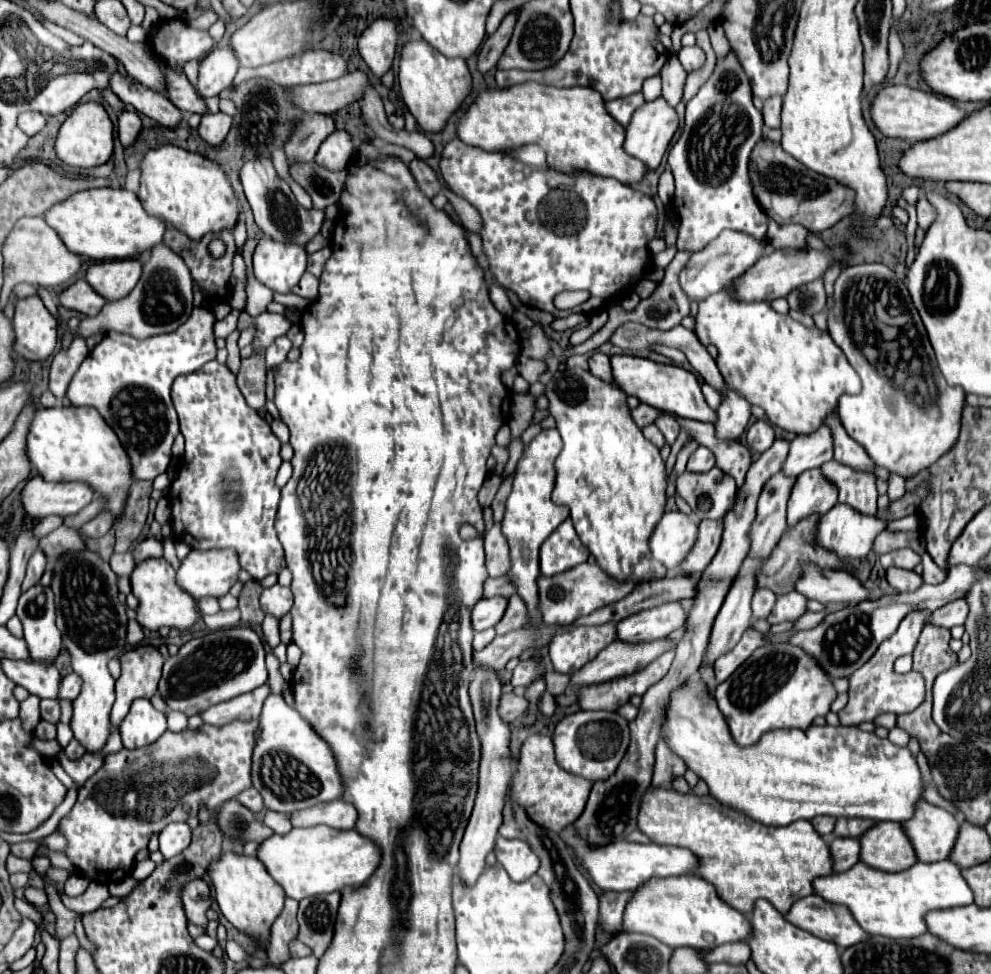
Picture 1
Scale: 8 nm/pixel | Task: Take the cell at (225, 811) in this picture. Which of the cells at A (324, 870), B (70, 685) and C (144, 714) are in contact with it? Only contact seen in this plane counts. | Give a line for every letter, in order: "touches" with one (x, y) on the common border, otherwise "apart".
A: touches (266, 838)
B: apart
C: apart

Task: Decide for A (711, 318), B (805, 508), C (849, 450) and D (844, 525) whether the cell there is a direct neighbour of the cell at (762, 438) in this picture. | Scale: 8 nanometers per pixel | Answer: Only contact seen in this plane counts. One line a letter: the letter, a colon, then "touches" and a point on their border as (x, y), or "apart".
A: touches (769, 421)
B: apart
C: apart
D: apart

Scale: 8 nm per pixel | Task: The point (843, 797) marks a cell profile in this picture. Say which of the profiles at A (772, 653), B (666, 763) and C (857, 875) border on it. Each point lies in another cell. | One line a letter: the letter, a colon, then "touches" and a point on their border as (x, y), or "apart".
A: touches (760, 736)
B: touches (675, 752)
C: apart

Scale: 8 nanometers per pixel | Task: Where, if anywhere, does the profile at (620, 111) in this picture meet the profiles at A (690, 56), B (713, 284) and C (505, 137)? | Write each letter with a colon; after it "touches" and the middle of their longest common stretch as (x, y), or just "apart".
A: apart
B: apart
C: touches (613, 117)

